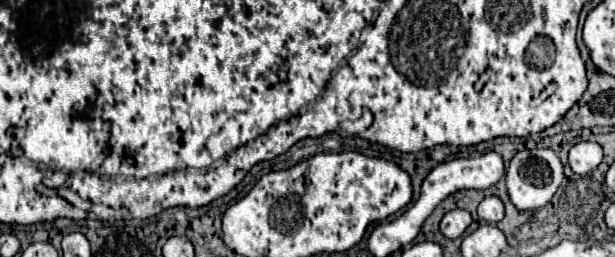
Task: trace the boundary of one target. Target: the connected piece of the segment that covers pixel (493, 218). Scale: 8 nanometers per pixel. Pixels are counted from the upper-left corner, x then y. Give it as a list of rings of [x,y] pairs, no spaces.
[[[489,196],[489,198],[483,198],[479,208],[477,208],[477,214],[481,220],[489,222],[489,224],[497,224],[503,216],[505,216],[505,210],[503,210],[503,202],[497,198],[497,196]]]

